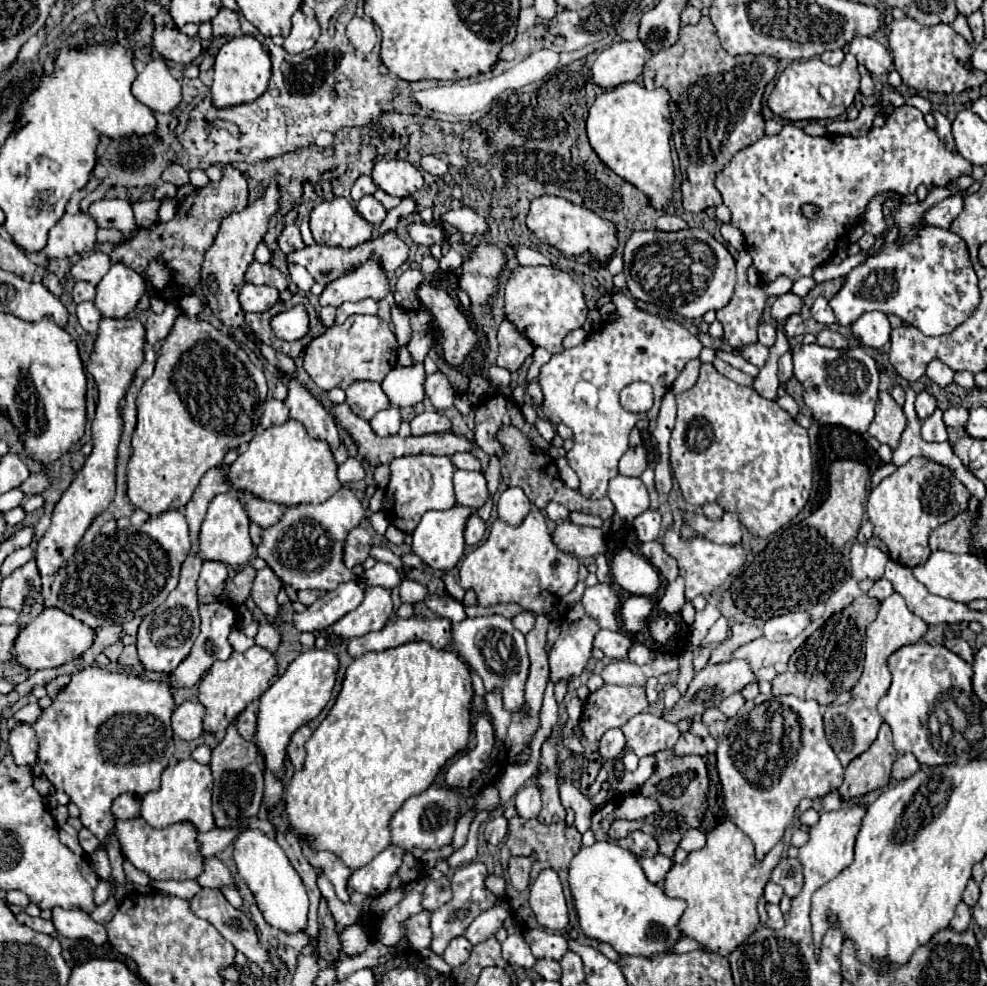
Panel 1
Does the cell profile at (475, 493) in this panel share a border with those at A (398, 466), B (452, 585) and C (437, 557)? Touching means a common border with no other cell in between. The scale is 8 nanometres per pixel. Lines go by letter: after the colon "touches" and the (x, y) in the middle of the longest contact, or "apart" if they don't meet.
A: touches (453, 487)
B: apart
C: touches (465, 506)

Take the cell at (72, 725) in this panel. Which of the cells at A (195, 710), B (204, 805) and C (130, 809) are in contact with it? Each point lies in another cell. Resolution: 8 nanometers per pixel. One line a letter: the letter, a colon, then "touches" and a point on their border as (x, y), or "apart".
A: touches (170, 722)
B: touches (160, 781)
C: touches (117, 797)

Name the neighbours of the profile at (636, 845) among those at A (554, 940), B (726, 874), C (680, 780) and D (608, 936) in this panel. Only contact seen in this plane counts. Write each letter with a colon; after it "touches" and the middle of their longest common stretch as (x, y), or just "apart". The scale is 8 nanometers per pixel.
A: apart
B: apart
C: touches (645, 833)
D: touches (626, 849)

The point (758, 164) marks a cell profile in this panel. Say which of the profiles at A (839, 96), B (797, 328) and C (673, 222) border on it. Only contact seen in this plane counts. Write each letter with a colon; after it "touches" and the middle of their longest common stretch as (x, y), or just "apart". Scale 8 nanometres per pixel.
A: touches (791, 122)
B: apart
C: apart

